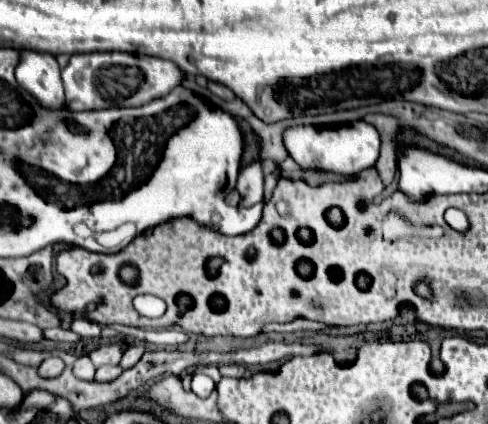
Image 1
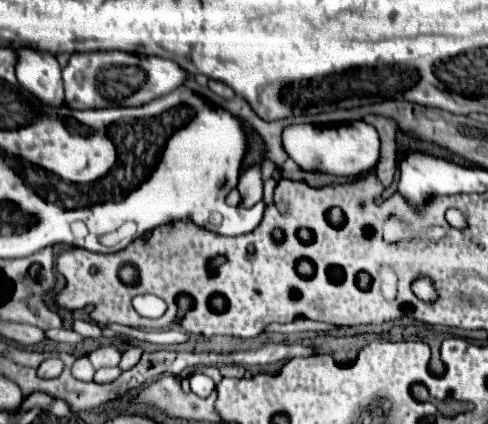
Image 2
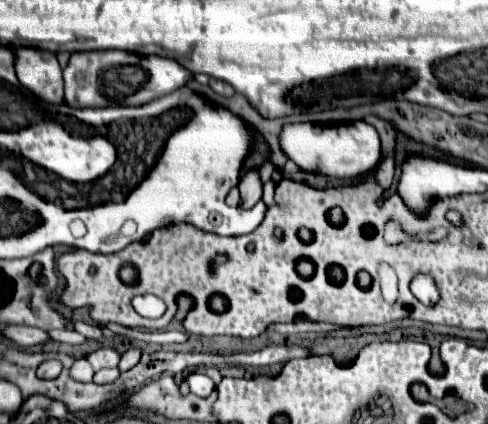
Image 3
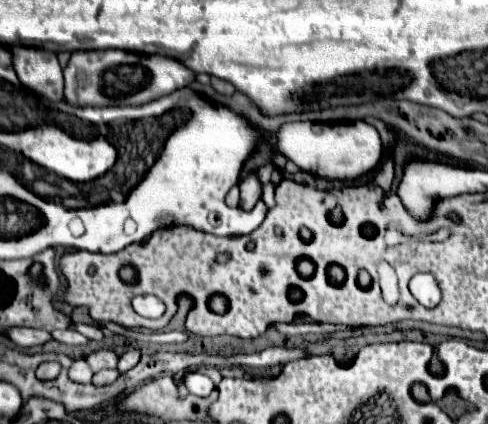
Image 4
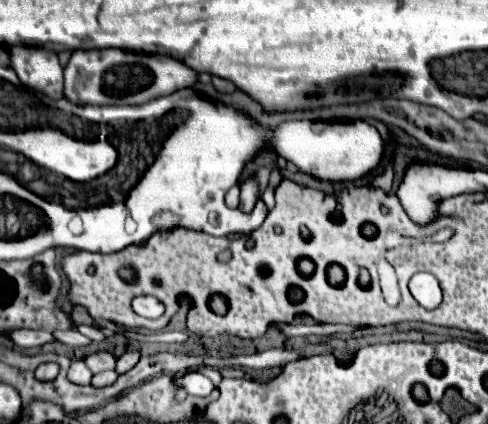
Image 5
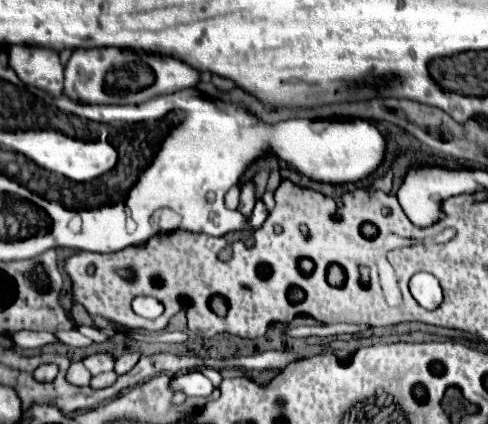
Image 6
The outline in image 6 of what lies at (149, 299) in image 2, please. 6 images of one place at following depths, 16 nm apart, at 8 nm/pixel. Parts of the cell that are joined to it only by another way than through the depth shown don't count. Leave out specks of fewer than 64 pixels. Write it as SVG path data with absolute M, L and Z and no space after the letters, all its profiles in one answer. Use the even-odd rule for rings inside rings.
M140 296L140 298L134 298L132 300L132 308L138 316L142 318L158 318L162 312L164 312L164 306L162 302L158 302L156 298L152 296Z

